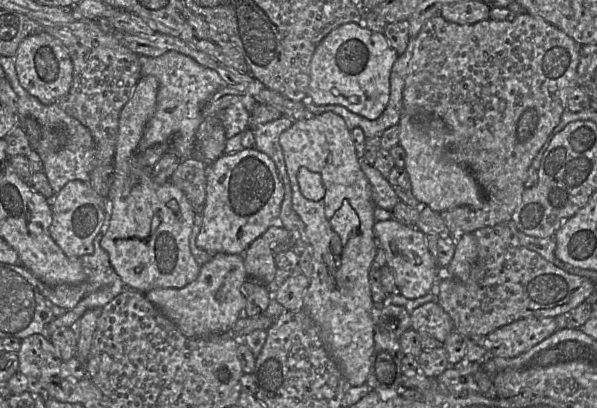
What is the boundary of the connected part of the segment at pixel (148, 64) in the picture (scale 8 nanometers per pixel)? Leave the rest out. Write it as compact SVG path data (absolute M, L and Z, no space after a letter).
M168 51L158 57L139 56L142 76L156 77L159 88L156 110L145 128L138 152L144 152L155 144L168 142L168 152L175 153L181 162L193 158L196 131L203 121L202 108L218 90L227 86L227 83L217 71L180 52Z

